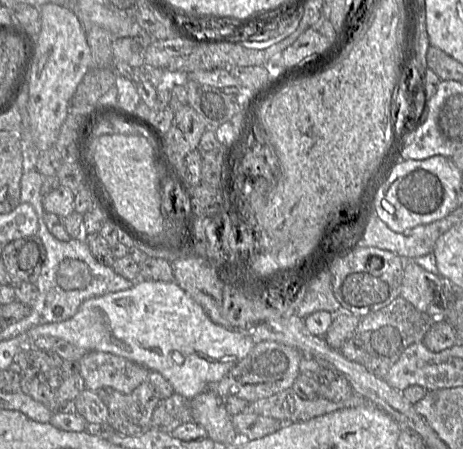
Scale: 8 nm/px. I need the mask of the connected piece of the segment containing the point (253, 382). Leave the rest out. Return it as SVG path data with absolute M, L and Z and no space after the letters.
M273 341L258 342L245 358L235 364L220 381L211 385L208 391L221 398L236 396L249 403L270 397L292 387L299 375L301 358L301 353L293 347Z

